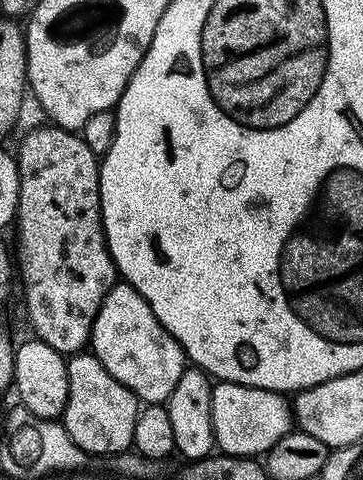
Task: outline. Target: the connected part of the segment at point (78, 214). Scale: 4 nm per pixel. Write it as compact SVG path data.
M45 125L28 131L16 149L20 176L16 266L22 269L22 278L26 281L26 318L34 329L33 337L48 344L48 348L56 348L56 352L64 356L73 356L87 349L94 317L96 312L100 312L104 296L116 281L116 271L102 227L99 155L94 155L93 148L84 139L78 138L82 136L77 133L63 130L61 126Z

